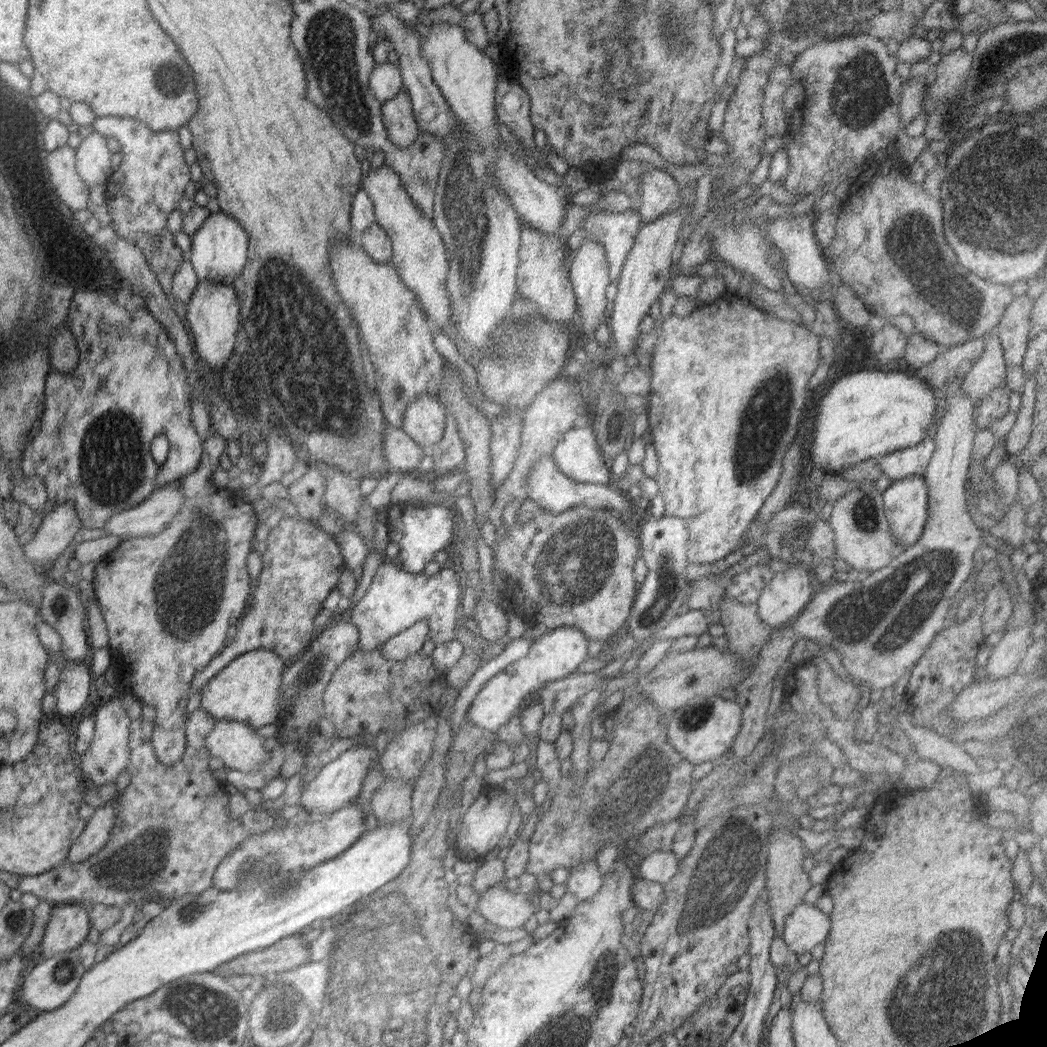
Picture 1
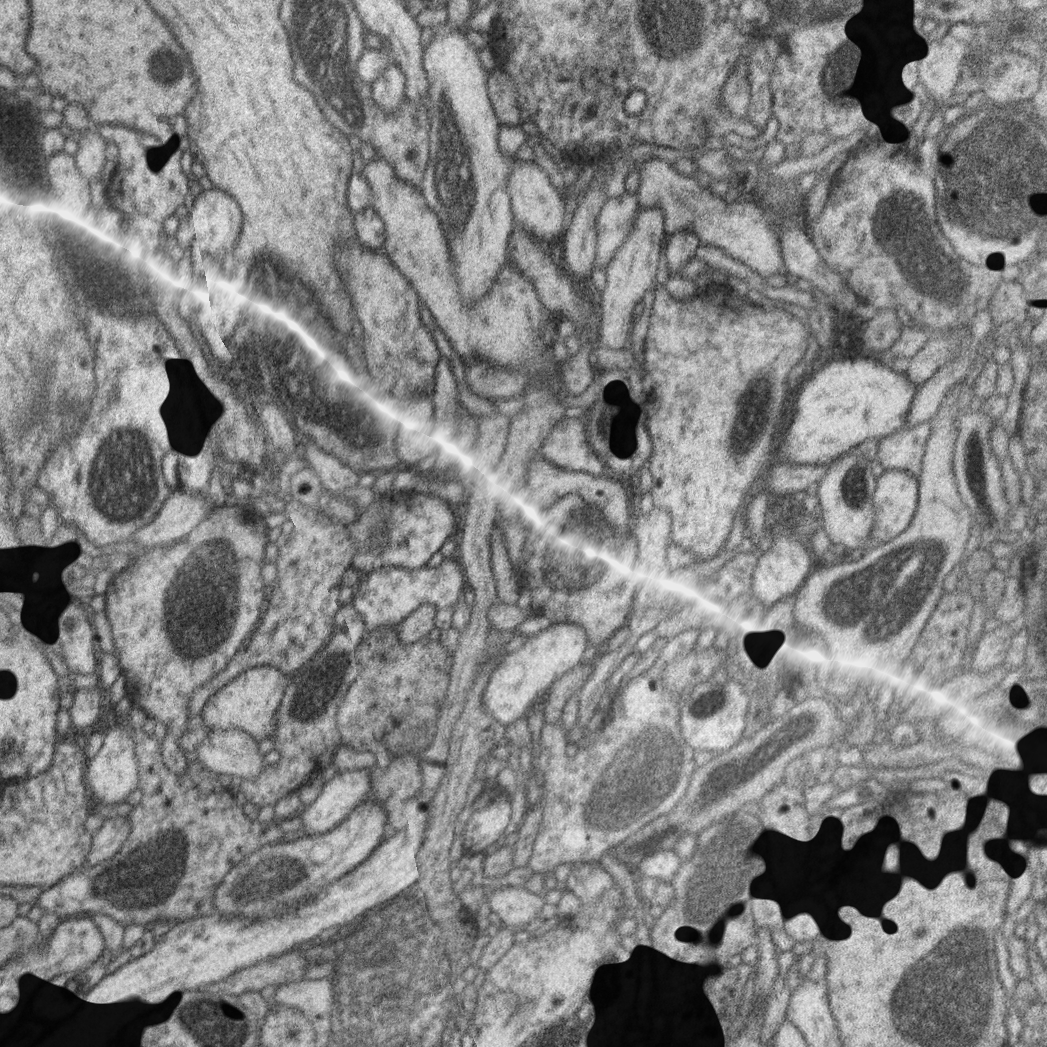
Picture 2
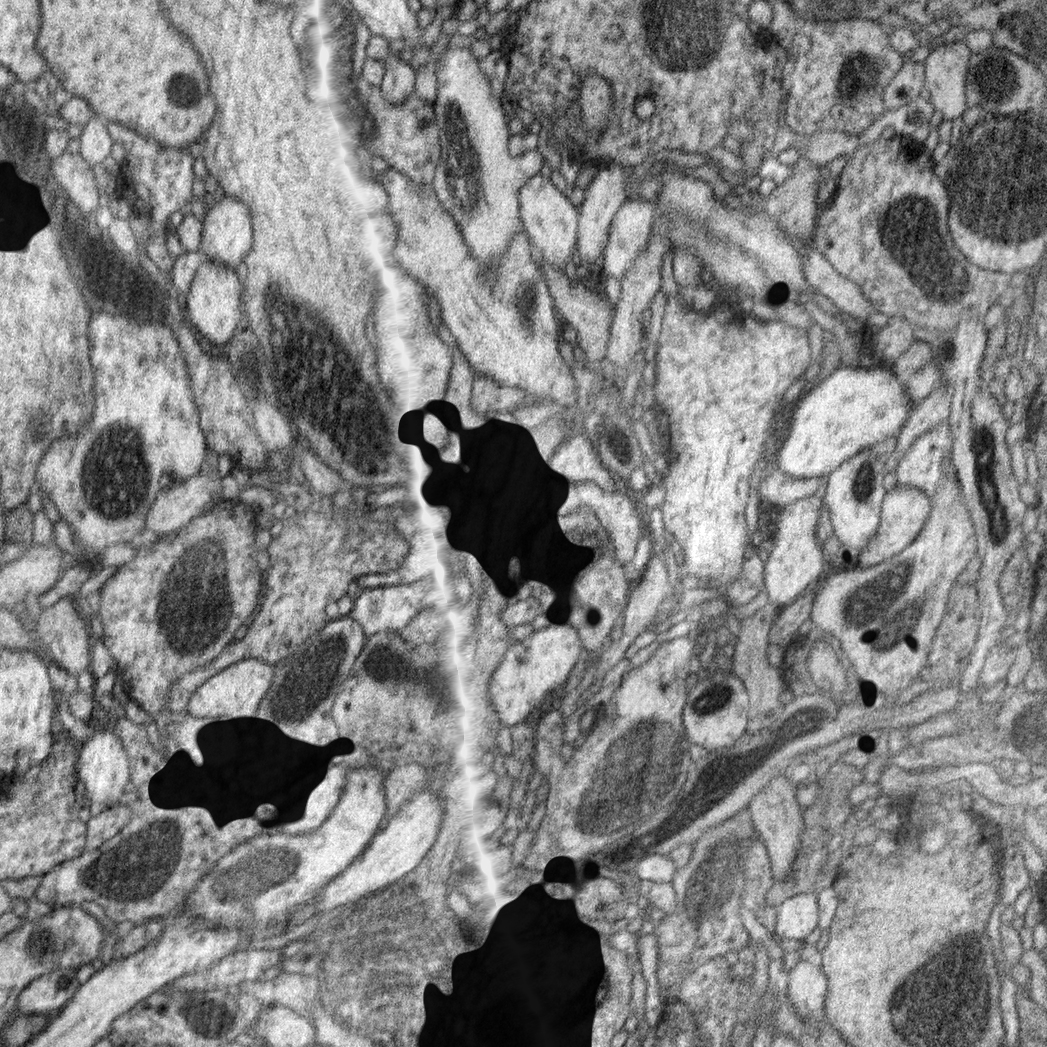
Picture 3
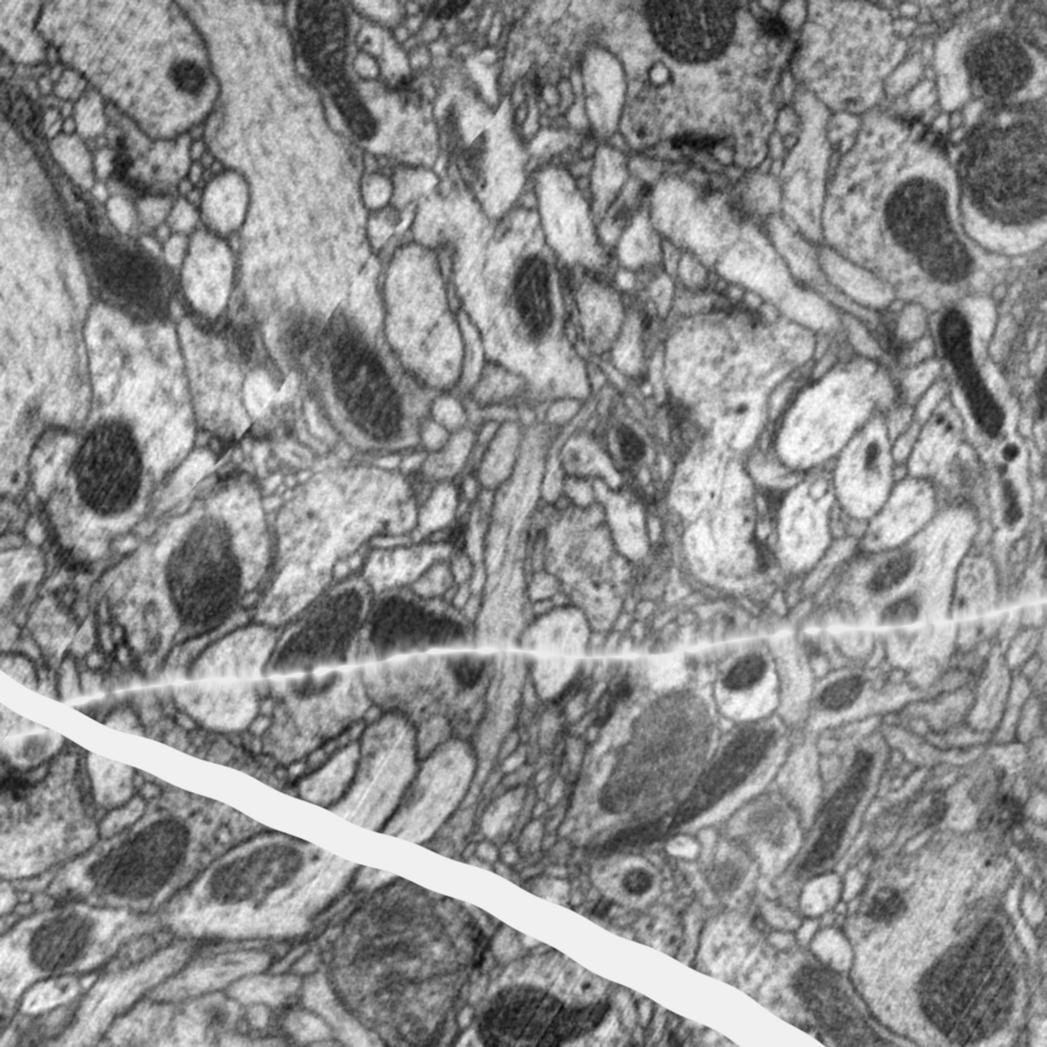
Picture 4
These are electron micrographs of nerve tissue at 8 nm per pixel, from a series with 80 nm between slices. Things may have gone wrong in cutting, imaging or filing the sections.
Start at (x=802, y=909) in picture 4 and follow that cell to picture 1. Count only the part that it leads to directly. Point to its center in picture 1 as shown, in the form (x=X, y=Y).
(x=805, y=930)

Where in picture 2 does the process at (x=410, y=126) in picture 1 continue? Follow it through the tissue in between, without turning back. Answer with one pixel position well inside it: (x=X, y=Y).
(x=388, y=91)

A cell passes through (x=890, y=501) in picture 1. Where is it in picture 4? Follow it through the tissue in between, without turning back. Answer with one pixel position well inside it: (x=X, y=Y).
(x=912, y=505)

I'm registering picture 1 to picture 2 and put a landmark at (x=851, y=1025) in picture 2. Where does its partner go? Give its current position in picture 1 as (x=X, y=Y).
(x=848, y=1032)

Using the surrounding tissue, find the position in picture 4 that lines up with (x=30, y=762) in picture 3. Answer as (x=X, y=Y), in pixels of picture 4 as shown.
(x=39, y=756)

